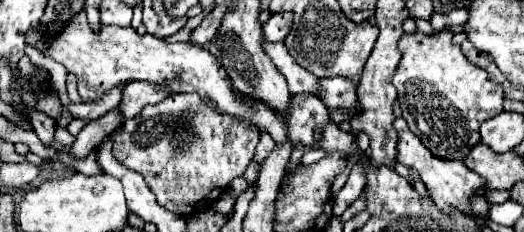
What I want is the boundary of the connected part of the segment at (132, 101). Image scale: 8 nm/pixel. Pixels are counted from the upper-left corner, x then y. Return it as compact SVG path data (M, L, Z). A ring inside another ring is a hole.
M130 82L124 90L120 108L124 110L126 118L136 116L146 104L158 104L164 98L168 98L172 90L168 90L162 84L152 84L152 82Z

